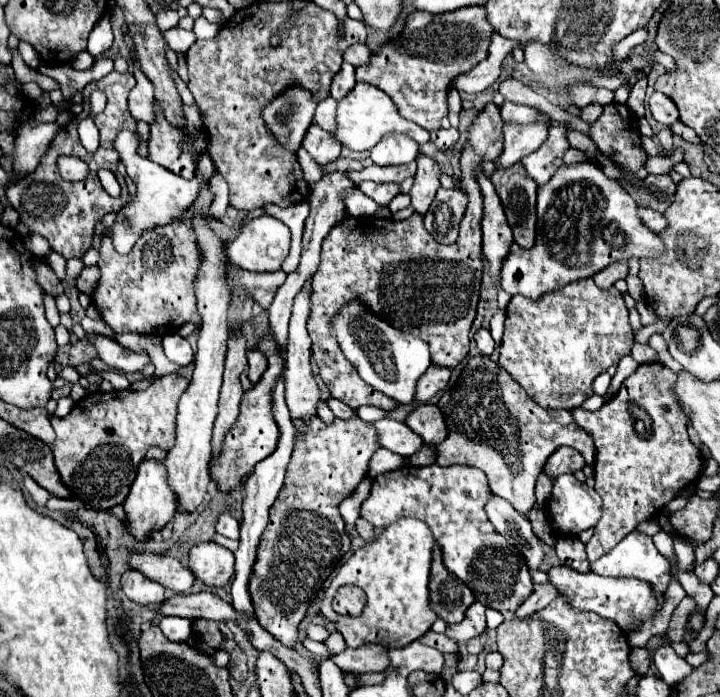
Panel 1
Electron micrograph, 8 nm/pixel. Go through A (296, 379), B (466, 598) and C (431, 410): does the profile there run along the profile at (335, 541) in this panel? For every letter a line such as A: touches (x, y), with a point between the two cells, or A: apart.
A: touches (303, 421)
B: apart
C: apart

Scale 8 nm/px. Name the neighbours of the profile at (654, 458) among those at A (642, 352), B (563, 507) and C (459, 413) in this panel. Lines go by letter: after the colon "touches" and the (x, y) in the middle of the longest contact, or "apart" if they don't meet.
A: touches (647, 363)
B: touches (601, 506)
C: touches (588, 434)

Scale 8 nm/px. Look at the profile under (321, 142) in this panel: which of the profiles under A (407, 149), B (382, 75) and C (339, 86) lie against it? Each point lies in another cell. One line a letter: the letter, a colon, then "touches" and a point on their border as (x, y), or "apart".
A: apart
B: apart
C: apart

